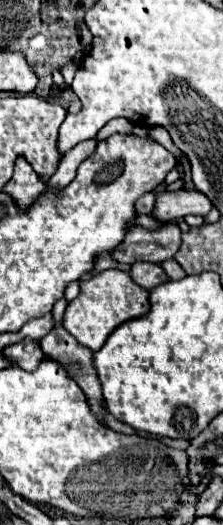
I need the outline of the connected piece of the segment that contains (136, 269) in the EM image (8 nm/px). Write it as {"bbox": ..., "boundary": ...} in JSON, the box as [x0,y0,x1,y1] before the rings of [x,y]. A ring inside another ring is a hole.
{"bbox":[131,263,169,291],"boundary":[[[137,263],[137,265],[133,265],[131,277],[133,277],[133,281],[137,281],[137,285],[141,285],[147,291],[151,291],[153,287],[169,281],[167,273],[157,263]]]}

